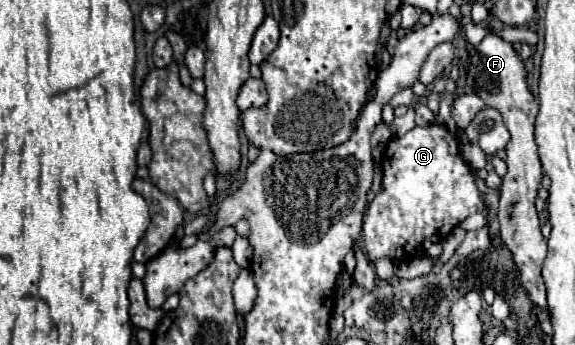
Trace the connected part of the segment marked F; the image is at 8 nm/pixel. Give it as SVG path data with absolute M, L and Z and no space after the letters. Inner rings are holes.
M488 34L478 46L470 48L468 52L468 84L470 88L484 98L484 102L492 108L496 108L508 130L510 130L510 144L506 146L506 166L508 166L508 172L504 176L504 182L502 182L502 196L500 196L500 206L498 206L498 222L500 222L500 236L504 240L504 244L508 246L508 250L512 252L512 258L516 262L516 268L520 272L520 280L532 300L532 304L536 304L538 308L542 308L546 314L550 314L550 310L546 310L546 286L544 286L544 280L542 280L542 264L544 264L544 258L546 258L546 240L544 236L540 234L540 222L538 222L538 214L536 214L536 208L534 208L534 200L536 200L536 194L538 194L538 188L540 188L540 180L544 176L542 172L542 164L540 164L540 158L538 158L538 146L536 146L536 140L534 140L534 118L538 114L538 106L534 102L534 96L530 94L528 86L526 86L526 70L524 70L524 64L520 60L520 56L512 50L512 44L500 40L498 36L492 36Z

